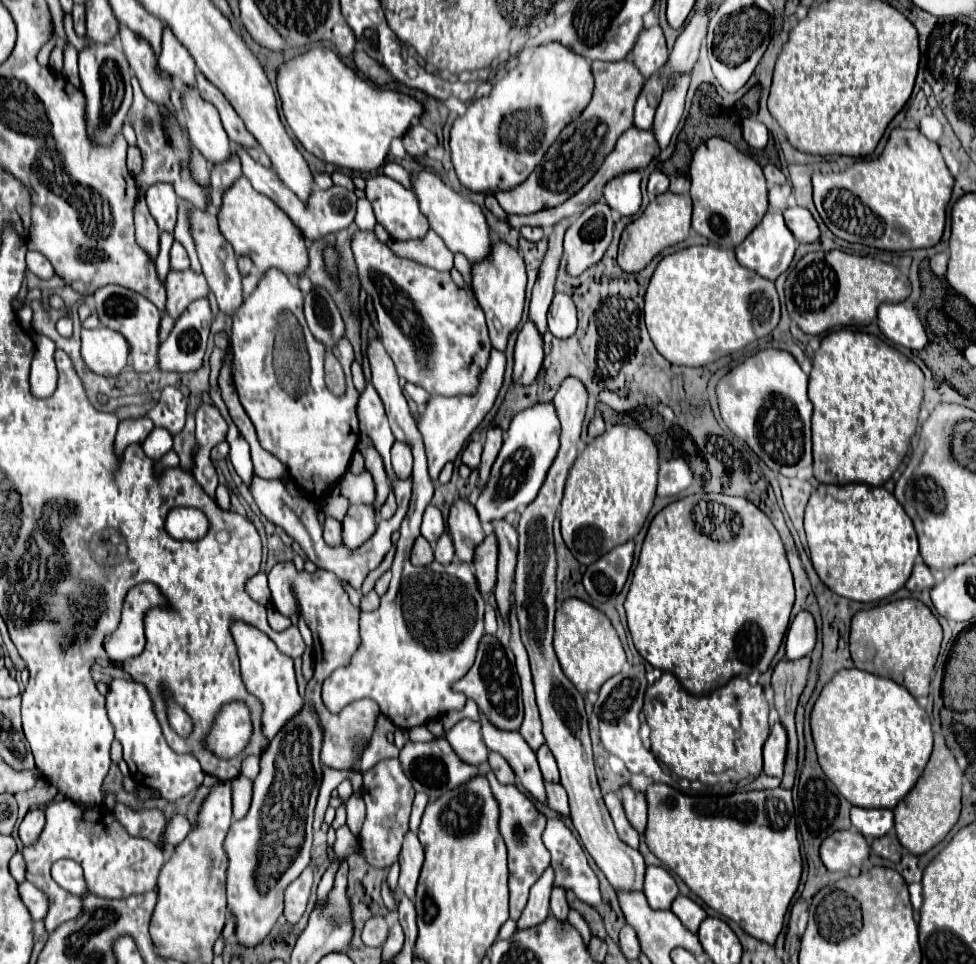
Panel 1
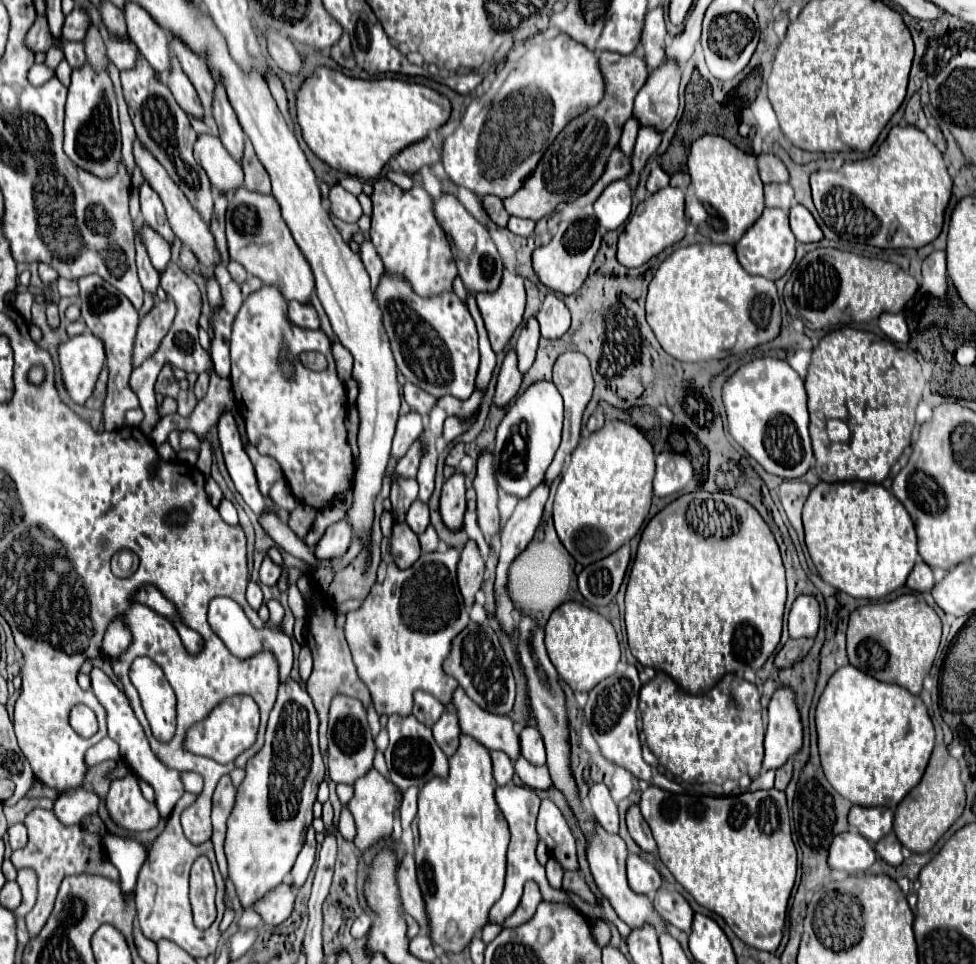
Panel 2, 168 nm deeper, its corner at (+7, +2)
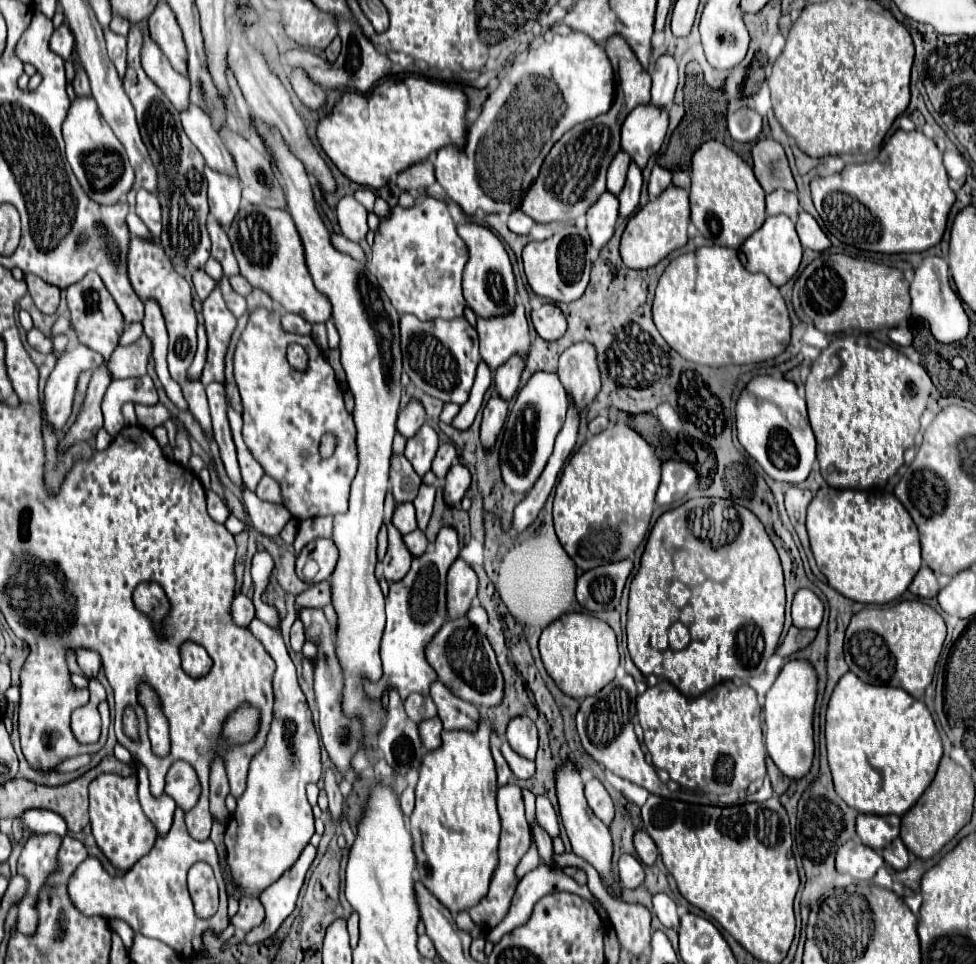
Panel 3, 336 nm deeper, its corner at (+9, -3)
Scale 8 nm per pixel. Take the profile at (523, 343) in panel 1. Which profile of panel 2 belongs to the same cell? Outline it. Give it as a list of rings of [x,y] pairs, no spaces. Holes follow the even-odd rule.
[[[511,350],[505,356],[505,362],[501,366],[499,378],[497,378],[497,388],[495,388],[495,406],[503,408],[511,402],[511,398],[517,394],[519,386],[521,386],[521,372],[517,370],[517,354],[515,350]]]

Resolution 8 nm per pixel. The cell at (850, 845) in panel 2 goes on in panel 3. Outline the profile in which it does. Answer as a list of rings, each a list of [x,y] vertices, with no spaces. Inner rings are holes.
[[[847,841],[839,847],[835,869],[839,873],[847,873],[855,879],[873,879],[879,867],[883,867],[883,857],[875,853],[871,847],[865,847],[859,841]]]

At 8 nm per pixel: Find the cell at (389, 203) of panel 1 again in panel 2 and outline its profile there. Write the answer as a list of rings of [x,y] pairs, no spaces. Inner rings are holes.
[[[379,178],[373,184],[371,200],[371,242],[383,260],[385,274],[403,276],[413,288],[413,292],[421,298],[451,292],[453,280],[457,276],[457,266],[451,254],[451,244],[443,228],[439,228],[437,224],[431,194],[421,186],[401,190],[387,178]]]

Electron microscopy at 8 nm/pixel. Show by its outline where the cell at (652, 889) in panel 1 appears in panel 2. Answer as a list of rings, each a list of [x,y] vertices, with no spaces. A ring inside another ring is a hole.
[[[627,856],[627,880],[633,892],[649,894],[661,886],[661,874],[657,868],[641,856]]]

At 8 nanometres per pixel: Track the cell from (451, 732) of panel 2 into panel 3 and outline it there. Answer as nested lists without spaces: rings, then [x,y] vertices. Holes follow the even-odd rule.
[[[439,717],[419,723],[419,733],[423,737],[423,745],[427,751],[435,751],[441,747],[441,731],[443,731],[443,725],[441,725]]]

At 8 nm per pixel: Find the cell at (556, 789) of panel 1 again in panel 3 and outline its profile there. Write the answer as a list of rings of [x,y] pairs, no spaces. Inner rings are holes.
[[[503,741],[501,753],[503,753],[505,761],[509,763],[509,767],[511,767],[513,775],[515,775],[517,779],[531,779],[531,777],[535,775],[535,761],[527,761],[527,759],[519,757],[519,755],[507,745],[507,741]]]

